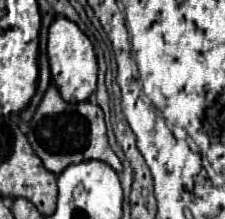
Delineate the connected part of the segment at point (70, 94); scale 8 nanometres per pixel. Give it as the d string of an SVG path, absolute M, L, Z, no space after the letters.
M55 18L49 26L49 44L47 44L49 64L51 64L51 76L55 86L61 92L61 98L65 102L83 102L87 100L97 84L97 58L93 52L91 40L81 32L81 28L71 22L69 18Z

